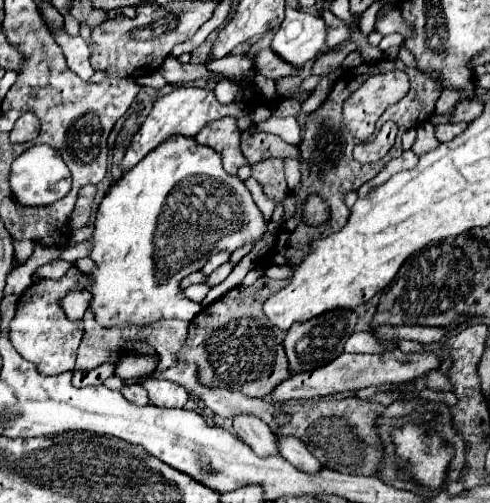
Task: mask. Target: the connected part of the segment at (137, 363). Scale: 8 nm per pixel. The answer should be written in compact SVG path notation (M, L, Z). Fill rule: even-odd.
M124 355L116 365L116 375L120 379L138 378L156 369L158 355Z

